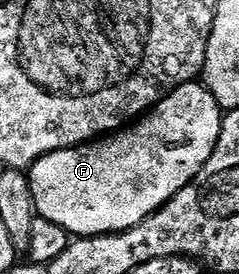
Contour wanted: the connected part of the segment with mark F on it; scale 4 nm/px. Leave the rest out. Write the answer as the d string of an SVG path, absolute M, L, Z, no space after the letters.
M198 81L185 83L122 130L80 147L69 147L67 151L53 151L40 157L28 171L37 218L56 221L56 225L74 237L111 235L140 225L140 221L159 211L173 195L184 189L184 185L193 181L196 173L200 173L218 144L223 118L222 106L205 85Z

